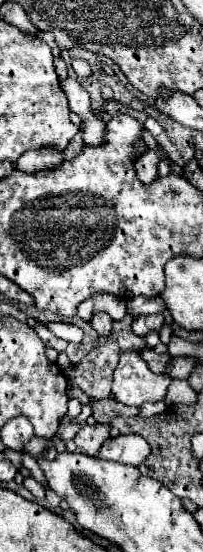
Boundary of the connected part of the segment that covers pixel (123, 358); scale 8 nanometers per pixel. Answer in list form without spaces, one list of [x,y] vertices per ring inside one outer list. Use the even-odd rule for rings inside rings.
[[[122,352],[114,370],[112,394],[126,406],[142,406],[144,402],[164,400],[170,382],[172,378],[166,374],[150,372],[140,352]]]

